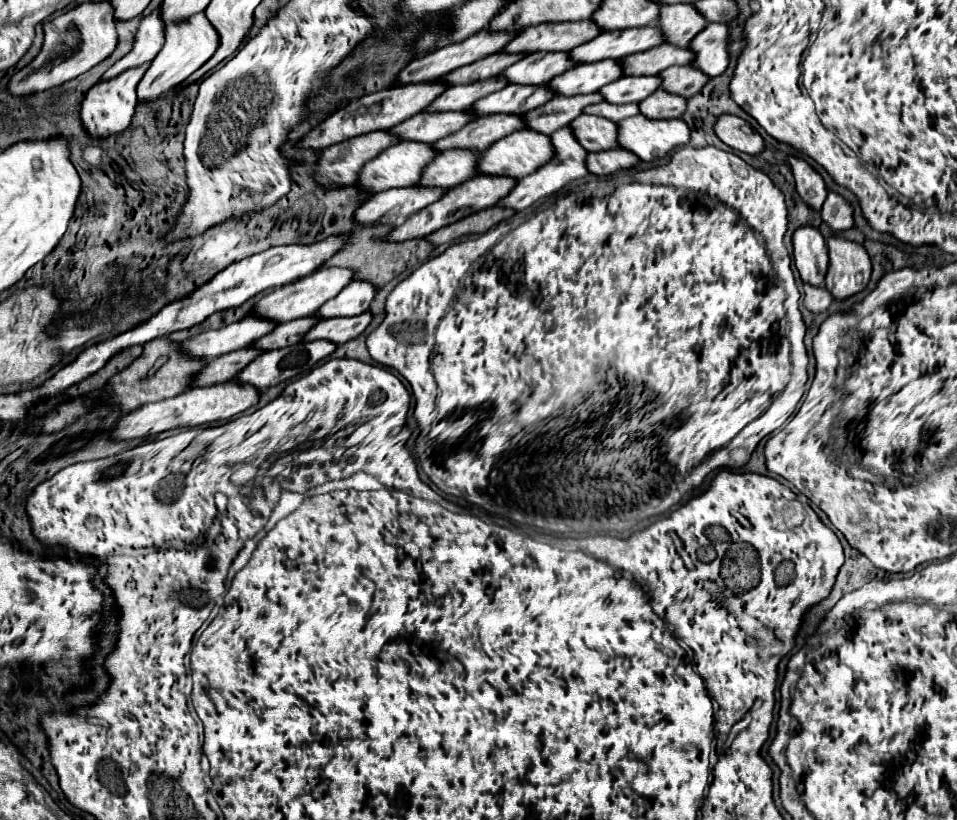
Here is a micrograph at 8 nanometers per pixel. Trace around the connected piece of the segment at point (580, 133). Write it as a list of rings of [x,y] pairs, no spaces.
[[[581,114],[571,122],[571,126],[573,126],[575,138],[581,142],[581,146],[587,152],[619,148],[619,142],[617,142],[619,130],[613,120]]]

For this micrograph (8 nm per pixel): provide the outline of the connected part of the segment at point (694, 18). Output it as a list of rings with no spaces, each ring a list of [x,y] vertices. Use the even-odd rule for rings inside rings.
[[[671,4],[663,6],[659,26],[667,36],[667,42],[675,46],[689,46],[689,42],[707,26],[707,22],[693,4]]]

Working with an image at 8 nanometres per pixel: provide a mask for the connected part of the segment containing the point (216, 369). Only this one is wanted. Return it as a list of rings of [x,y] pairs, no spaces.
[[[243,348],[243,350],[235,350],[231,354],[223,354],[215,360],[211,360],[207,364],[207,368],[203,368],[203,372],[197,374],[193,386],[199,384],[219,384],[219,382],[227,382],[227,380],[235,380],[239,376],[239,372],[253,362],[259,354],[263,354],[263,350],[259,348]]]

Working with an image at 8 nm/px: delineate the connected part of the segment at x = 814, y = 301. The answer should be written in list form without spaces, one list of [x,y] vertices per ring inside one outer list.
[[[805,282],[805,300],[803,302],[805,302],[807,310],[811,310],[813,314],[825,312],[829,308],[831,300],[833,300],[833,296],[825,286],[817,288],[817,286],[811,286],[811,284]]]

